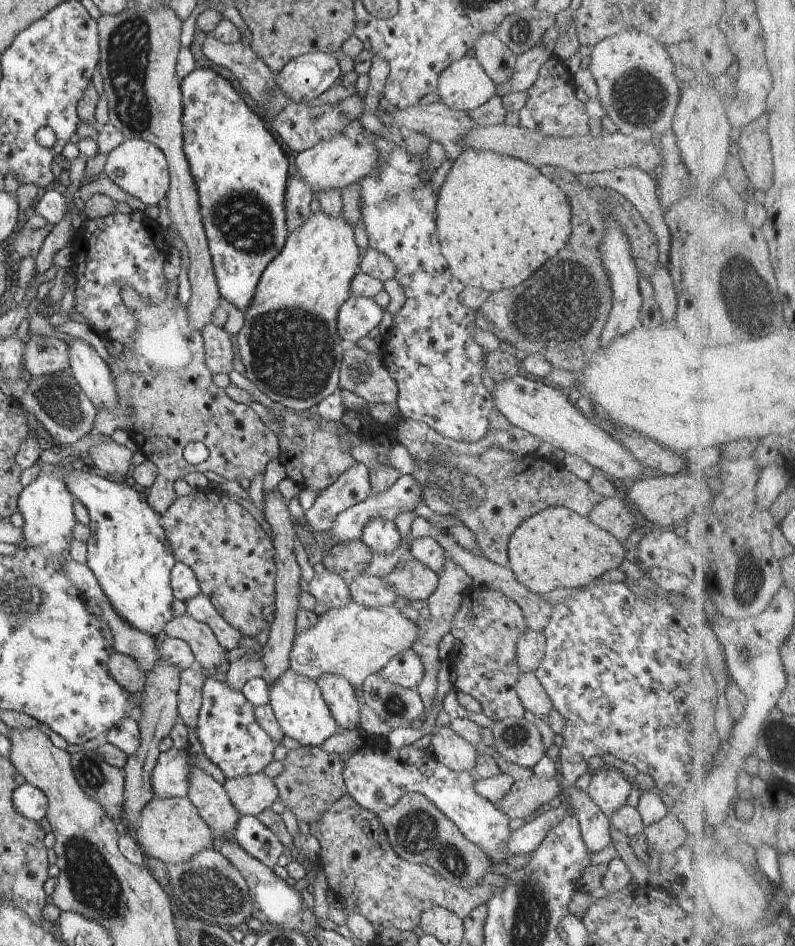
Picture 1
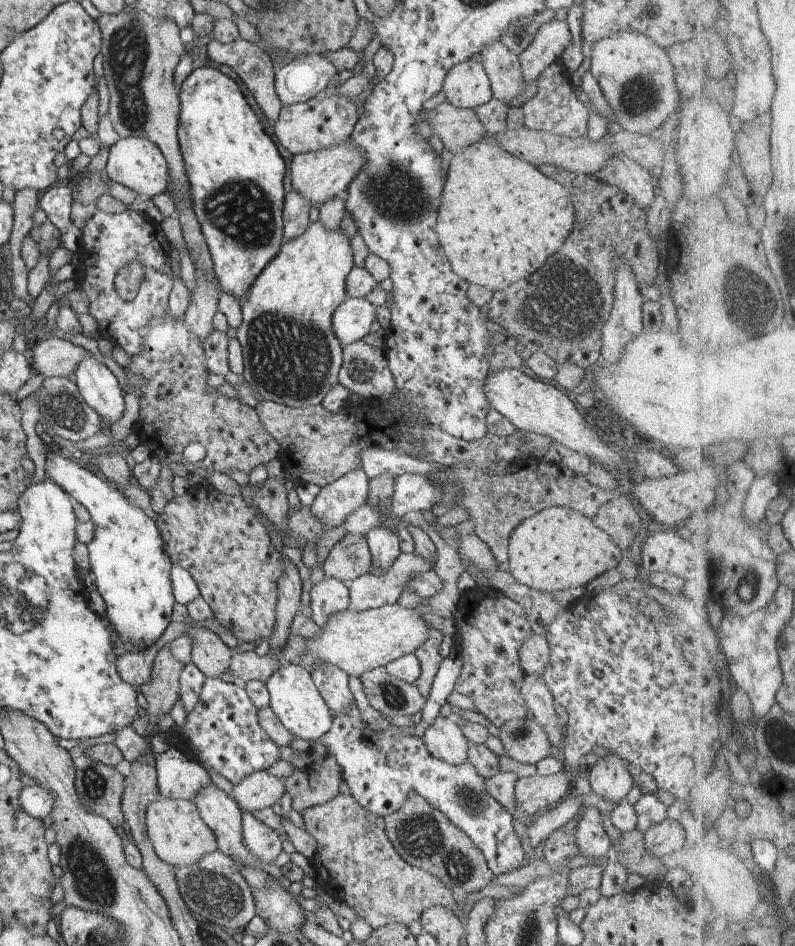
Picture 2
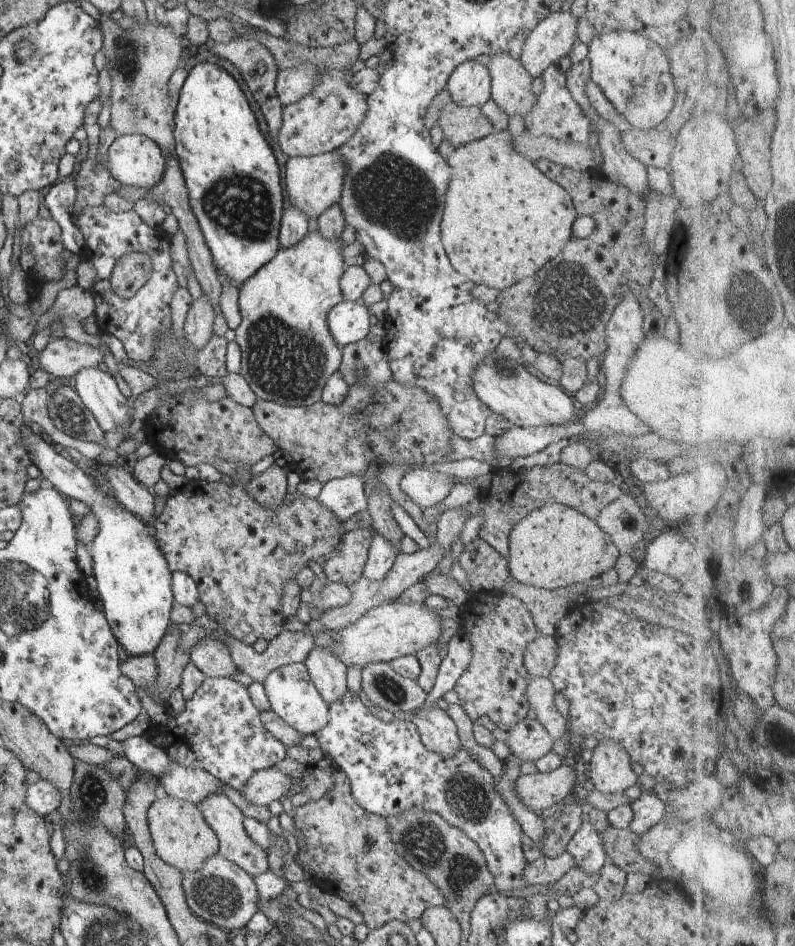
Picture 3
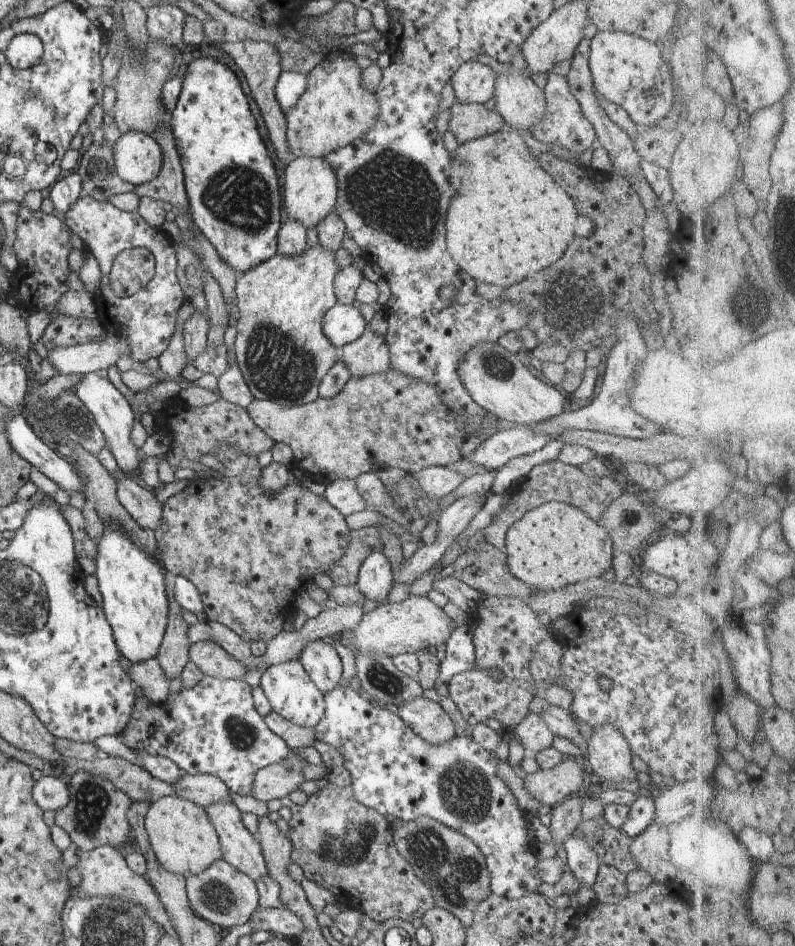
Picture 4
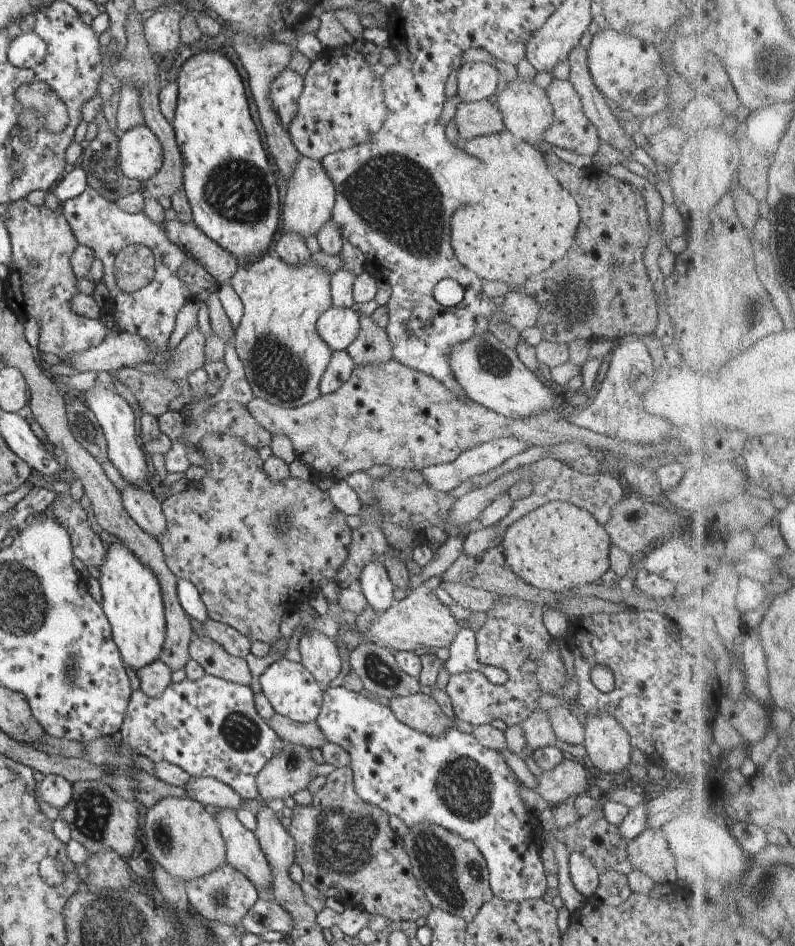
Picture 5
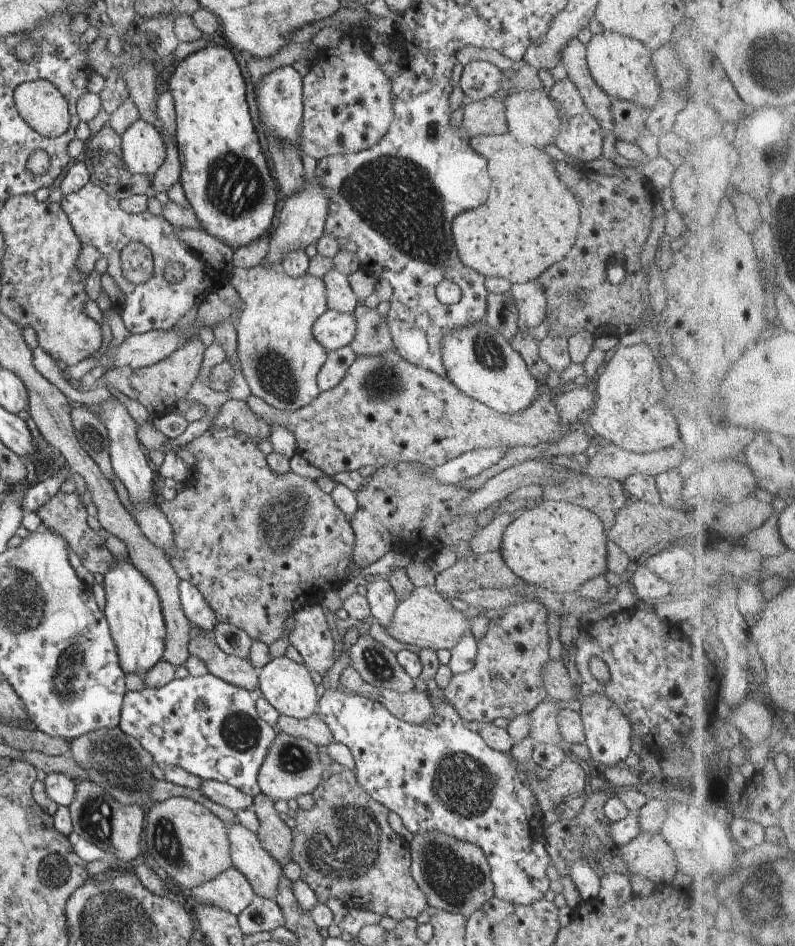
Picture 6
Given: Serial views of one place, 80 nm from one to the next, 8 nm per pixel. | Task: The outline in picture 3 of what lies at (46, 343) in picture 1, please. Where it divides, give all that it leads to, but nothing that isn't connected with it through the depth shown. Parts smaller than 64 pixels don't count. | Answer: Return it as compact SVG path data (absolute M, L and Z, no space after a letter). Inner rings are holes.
M52 339L39 354L39 368L52 375L71 381L77 372L97 367L104 355L99 347L91 343L79 343L74 339Z

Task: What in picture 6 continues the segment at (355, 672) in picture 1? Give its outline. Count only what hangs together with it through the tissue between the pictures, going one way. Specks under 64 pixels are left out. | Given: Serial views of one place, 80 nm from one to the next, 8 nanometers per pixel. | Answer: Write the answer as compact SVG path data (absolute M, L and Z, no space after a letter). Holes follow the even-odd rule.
M415 587L410 596L396 607L387 634L404 644L416 644L420 648L446 649L451 651L466 634L470 633L471 621L454 607L434 587Z

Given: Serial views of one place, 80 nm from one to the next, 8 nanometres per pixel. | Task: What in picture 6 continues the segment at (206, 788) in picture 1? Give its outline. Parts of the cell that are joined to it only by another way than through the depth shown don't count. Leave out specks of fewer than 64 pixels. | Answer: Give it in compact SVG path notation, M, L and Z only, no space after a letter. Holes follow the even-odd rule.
M241 823L228 825L228 836L233 867L248 879L256 895L274 899L283 876L279 861L262 848L257 833Z

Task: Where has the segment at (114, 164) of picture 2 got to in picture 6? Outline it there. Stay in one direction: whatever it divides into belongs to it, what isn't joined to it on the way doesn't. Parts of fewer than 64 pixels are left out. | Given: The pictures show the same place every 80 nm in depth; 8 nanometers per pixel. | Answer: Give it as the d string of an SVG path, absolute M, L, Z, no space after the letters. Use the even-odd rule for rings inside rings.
M139 118L121 136L123 162L131 173L152 177L165 161L165 142L157 128Z

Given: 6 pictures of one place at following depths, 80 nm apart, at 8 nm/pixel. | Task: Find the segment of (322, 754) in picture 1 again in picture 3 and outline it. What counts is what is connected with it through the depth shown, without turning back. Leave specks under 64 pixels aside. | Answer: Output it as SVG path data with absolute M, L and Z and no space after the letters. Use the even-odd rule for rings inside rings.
M324 758L310 768L312 770L302 777L303 784L307 786L306 790L298 791L292 799L293 805L296 807L322 798L335 784L333 778L335 769L328 759Z

